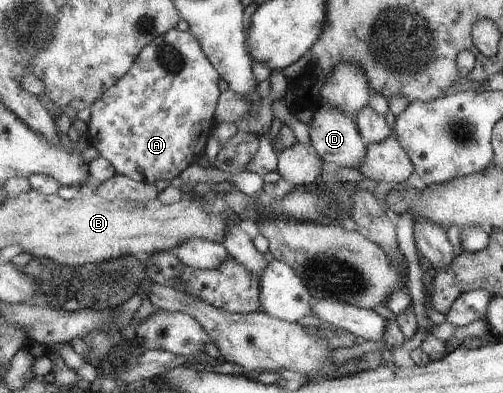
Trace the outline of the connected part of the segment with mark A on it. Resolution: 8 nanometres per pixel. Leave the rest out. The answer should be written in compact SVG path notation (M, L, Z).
M176 28L162 37L154 38L136 58L134 66L114 86L94 102L90 108L92 118L87 123L85 137L96 147L99 157L108 160L118 175L137 182L154 185L160 180L178 177L185 169L200 162L216 126L214 108L220 98L218 82L221 74L209 62L196 36Z

